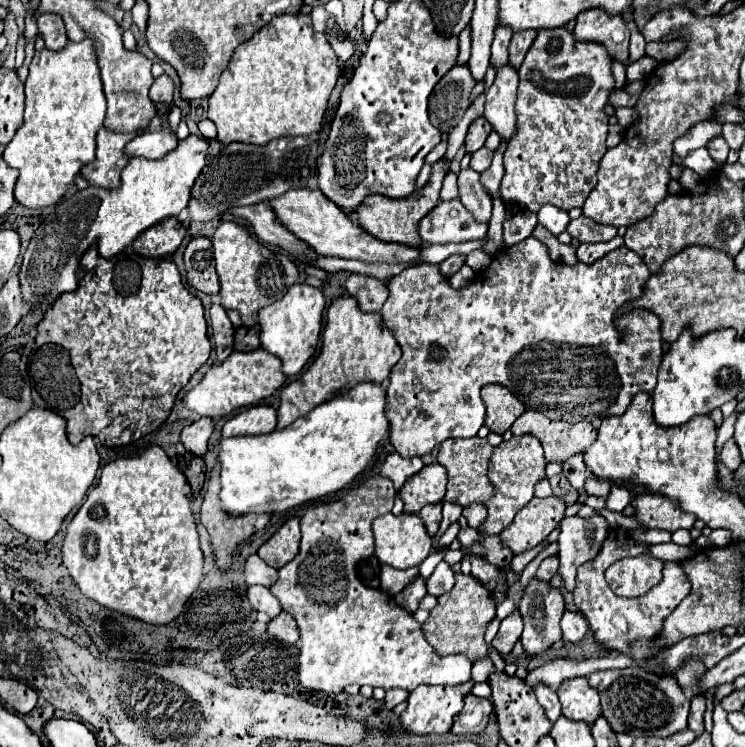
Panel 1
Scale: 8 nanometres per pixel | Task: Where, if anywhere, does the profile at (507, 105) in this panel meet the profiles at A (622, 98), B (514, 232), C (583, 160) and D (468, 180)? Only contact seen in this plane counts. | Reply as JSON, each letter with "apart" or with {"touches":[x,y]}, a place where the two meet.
{"A":"apart","B":"apart","C":{"touches":[515,108]},"D":"apart"}

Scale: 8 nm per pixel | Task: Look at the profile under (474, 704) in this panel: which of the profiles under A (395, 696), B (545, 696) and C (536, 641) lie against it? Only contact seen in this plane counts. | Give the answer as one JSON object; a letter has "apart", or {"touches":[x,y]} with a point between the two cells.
{"A":"apart","B":"apart","C":"apart"}

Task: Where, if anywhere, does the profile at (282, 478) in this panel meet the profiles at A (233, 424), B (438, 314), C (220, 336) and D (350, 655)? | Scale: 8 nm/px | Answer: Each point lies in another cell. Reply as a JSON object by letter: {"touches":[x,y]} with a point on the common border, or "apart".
{"A":{"touches":[249,434]},"B":{"touches":[385,414]},"C":"apart","D":{"touches":[313,503]}}

